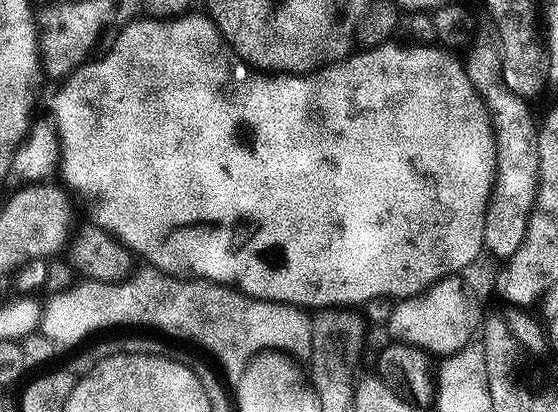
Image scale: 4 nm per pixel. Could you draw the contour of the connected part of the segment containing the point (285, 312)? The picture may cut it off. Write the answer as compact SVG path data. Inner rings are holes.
M148 266L142 269L142 272L140 269L129 279L115 284L82 279L68 291L50 295L43 304L39 330L44 336L51 338L51 342L55 342L58 350L73 347L76 349L84 336L89 336L100 328L152 330L165 338L174 336L177 340L198 344L203 351L210 352L221 363L220 371L230 378L240 376L248 365L262 354L288 354L293 358L305 358L313 351L313 320L308 311L292 308L289 304L275 304L270 300L251 298L235 288L211 284L207 280L169 276L166 272L158 272Z

